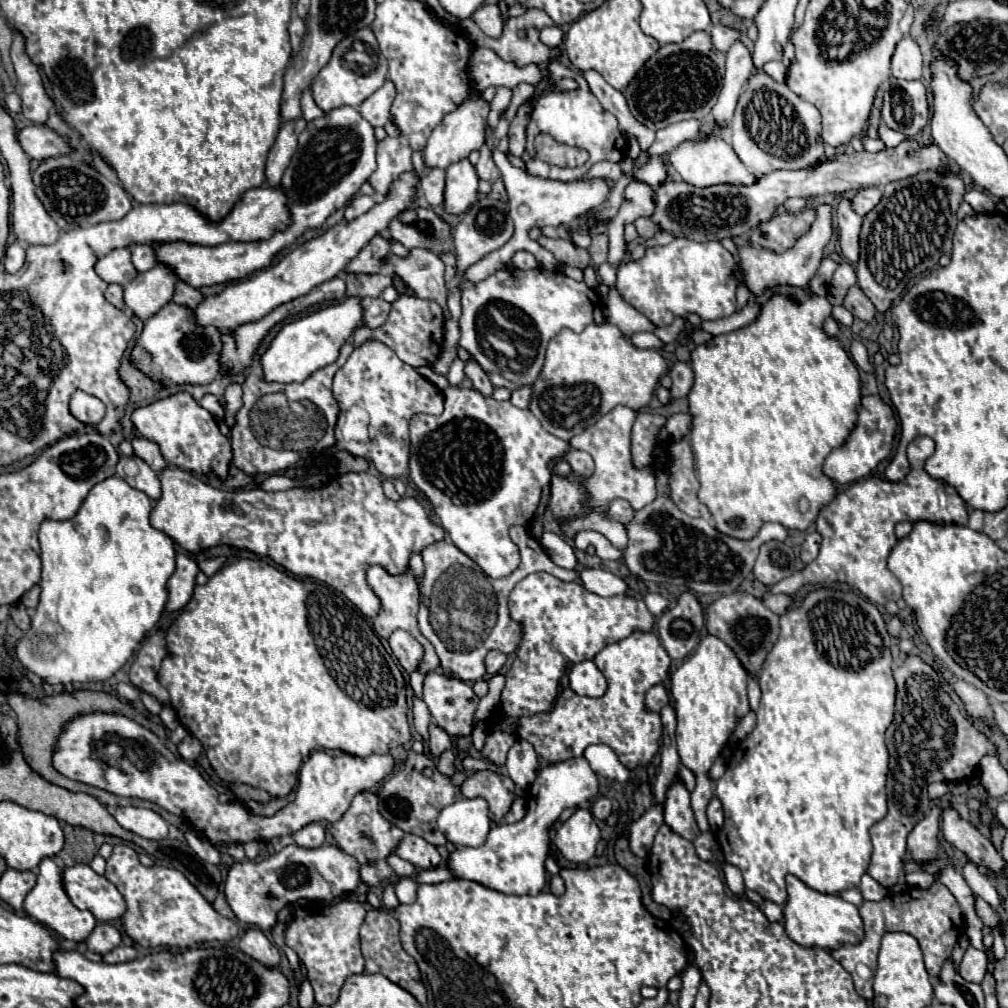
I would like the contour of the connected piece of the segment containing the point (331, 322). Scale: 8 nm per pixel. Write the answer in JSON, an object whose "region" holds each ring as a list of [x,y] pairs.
{"region":[[[348,297],[346,301],[328,305],[316,313],[306,315],[304,319],[300,317],[292,323],[286,323],[270,343],[268,351],[262,355],[264,379],[278,383],[308,379],[308,375],[312,375],[314,371],[336,361],[340,347],[362,325],[364,325],[364,309],[360,297]]]}

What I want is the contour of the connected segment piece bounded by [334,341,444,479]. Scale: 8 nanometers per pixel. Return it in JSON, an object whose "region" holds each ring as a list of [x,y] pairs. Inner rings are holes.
{"region":[[[366,341],[362,347],[354,349],[344,367],[334,377],[334,397],[340,405],[340,417],[336,425],[338,445],[352,455],[366,457],[376,465],[376,469],[388,477],[402,477],[408,471],[410,439],[408,439],[408,421],[416,413],[434,413],[440,415],[444,409],[442,391],[436,389],[430,381],[418,375],[410,365],[404,365],[392,349],[380,341]],[[352,407],[362,407],[370,415],[368,439],[366,441],[344,441],[340,433],[340,423],[344,425],[344,413]]]}

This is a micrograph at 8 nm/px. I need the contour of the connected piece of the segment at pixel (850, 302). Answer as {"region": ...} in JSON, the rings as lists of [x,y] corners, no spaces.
{"region":[[[856,285],[850,287],[850,291],[848,291],[846,299],[844,299],[844,307],[854,317],[858,317],[862,321],[872,321],[874,319],[874,313],[876,313],[872,301],[868,301],[868,297],[864,297],[864,291],[860,287],[856,287]]]}

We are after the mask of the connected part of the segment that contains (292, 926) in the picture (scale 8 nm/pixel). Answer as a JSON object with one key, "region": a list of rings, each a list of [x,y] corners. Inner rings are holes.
{"region":[[[338,901],[324,907],[294,911],[286,929],[286,943],[304,961],[314,987],[316,1003],[334,1005],[346,977],[364,971],[364,957],[360,953],[358,931],[365,917],[366,909],[362,907],[362,903],[356,901]]]}

